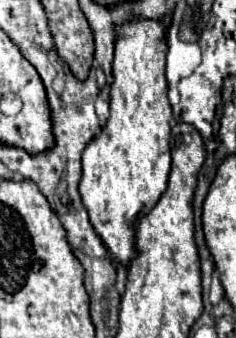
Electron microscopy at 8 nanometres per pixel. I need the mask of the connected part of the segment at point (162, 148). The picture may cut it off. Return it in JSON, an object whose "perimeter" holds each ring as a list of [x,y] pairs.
{"perimeter":[[[135,19],[115,25],[115,57],[113,57],[113,83],[109,99],[109,119],[101,131],[89,141],[83,151],[83,177],[79,193],[89,211],[91,225],[105,241],[115,263],[129,263],[133,257],[133,229],[137,229],[139,215],[145,215],[159,201],[165,191],[171,167],[171,105],[167,99],[165,79],[165,53],[167,53],[167,23],[159,19]]]}

